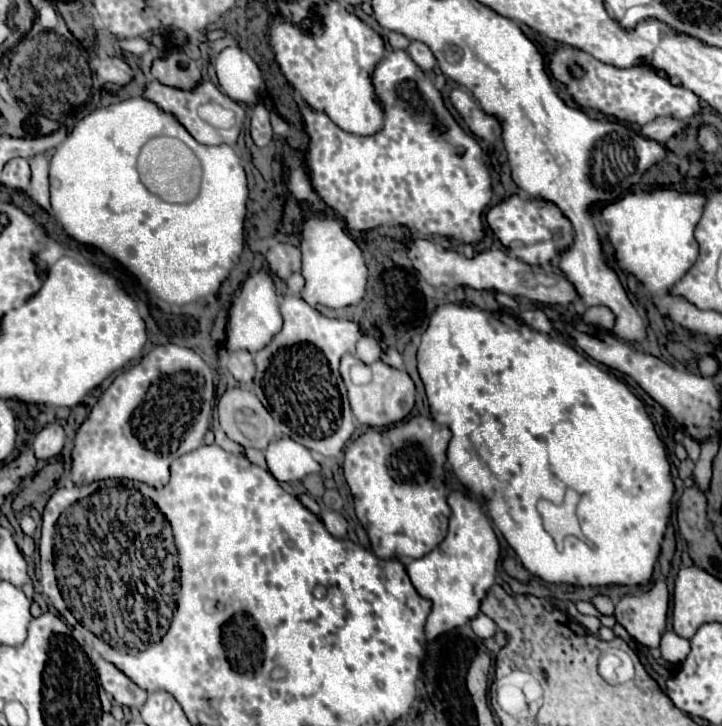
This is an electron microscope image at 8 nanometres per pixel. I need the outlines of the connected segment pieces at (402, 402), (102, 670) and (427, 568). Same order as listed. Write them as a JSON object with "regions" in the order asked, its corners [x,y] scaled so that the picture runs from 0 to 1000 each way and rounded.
{"regions":[[[[479,488],[471,501],[471,515],[482,534],[485,559],[488,559],[490,573],[496,576],[496,581],[518,590],[518,587],[537,587],[543,581],[562,576],[568,570],[568,565],[573,562],[573,526],[568,523],[568,518],[560,510],[540,507],[537,501],[524,496],[524,499],[512,501],[512,512],[515,512],[512,523],[507,529],[493,529],[485,518],[485,510],[488,510],[488,504],[493,504],[493,499],[496,496],[490,490]]],[[[139,909],[133,915],[133,920],[136,920],[136,931],[139,931],[144,950],[150,956],[155,956],[163,970],[172,970],[172,972],[180,972],[180,975],[183,972],[194,975],[202,967],[205,956],[197,948],[191,948],[175,928],[169,928],[158,915]]],[[[629,675],[620,680],[620,694],[626,700],[620,738],[596,763],[562,774],[565,793],[579,818],[598,826],[598,843],[590,857],[593,882],[601,882],[607,873],[623,865],[640,862],[659,848],[668,824],[684,804],[687,780],[693,771],[693,747],[668,700],[668,689]]]]}

